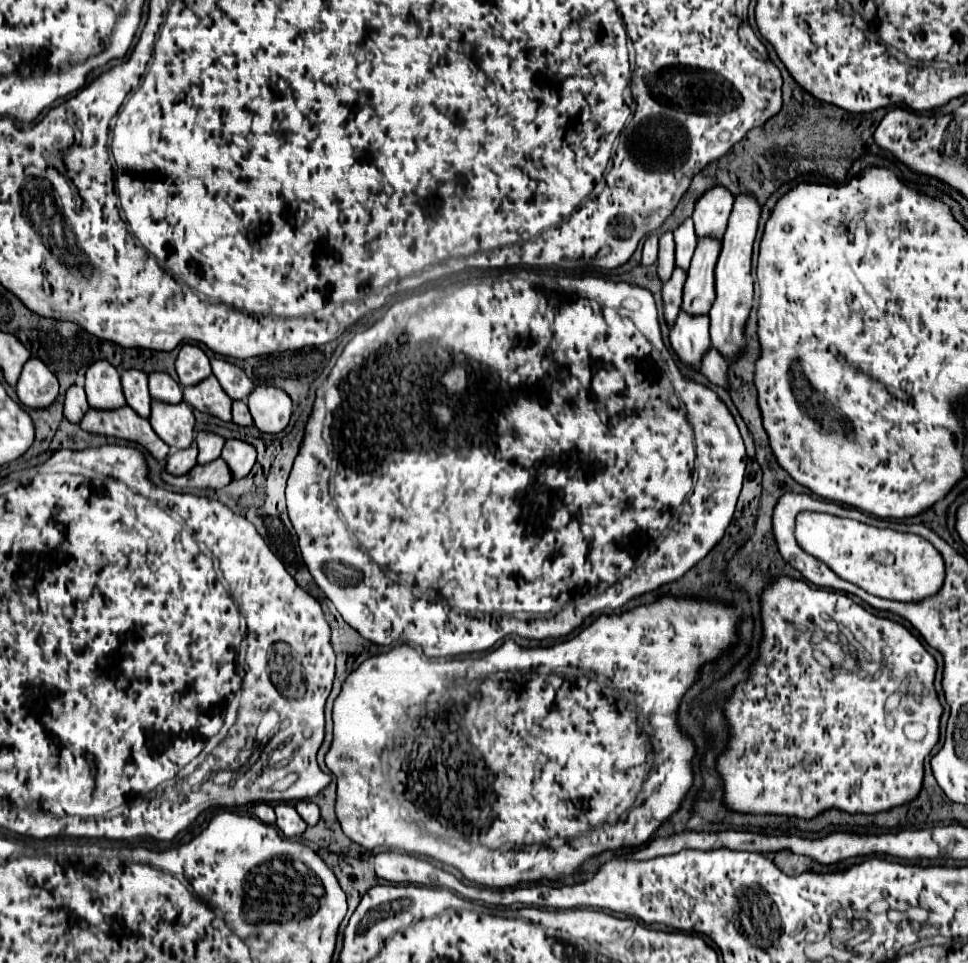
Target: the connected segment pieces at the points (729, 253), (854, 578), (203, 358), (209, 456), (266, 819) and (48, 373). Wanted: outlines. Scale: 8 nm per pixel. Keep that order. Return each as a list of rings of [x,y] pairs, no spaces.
[[[751,193],[735,197],[729,225],[723,235],[723,249],[715,267],[715,291],[717,299],[709,311],[711,317],[711,343],[721,351],[723,357],[733,357],[743,347],[743,325],[749,317],[753,303],[753,279],[751,279],[751,253],[759,223],[759,201]]]
[[[799,513],[795,517],[795,539],[805,553],[823,561],[835,575],[883,599],[917,601],[937,593],[945,581],[941,553],[927,539],[911,533],[877,529],[835,515]]]
[[[185,343],[181,347],[175,367],[177,367],[177,375],[183,387],[195,385],[211,375],[209,357],[205,355],[205,351],[199,345],[191,345],[191,343]]]
[[[199,431],[195,441],[197,441],[197,447],[199,447],[199,457],[197,457],[199,463],[209,463],[209,461],[221,457],[225,437],[211,433],[211,431]]]
[[[255,803],[251,805],[251,813],[257,815],[263,823],[267,825],[273,825],[275,823],[275,813],[273,813],[273,807],[267,805],[267,803]]]
[[[31,357],[17,381],[19,401],[27,407],[47,407],[59,393],[59,381],[55,373],[37,357]]]

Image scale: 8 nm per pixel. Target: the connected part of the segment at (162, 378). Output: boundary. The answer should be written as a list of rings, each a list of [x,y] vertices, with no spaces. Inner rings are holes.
[[[169,373],[149,375],[149,391],[151,391],[151,397],[157,401],[165,401],[165,403],[183,401],[183,391],[181,391],[179,383],[175,383],[171,379]]]

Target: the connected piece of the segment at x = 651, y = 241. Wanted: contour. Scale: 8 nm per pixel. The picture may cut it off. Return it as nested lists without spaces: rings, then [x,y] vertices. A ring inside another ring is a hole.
[[[649,235],[643,245],[643,265],[653,265],[657,261],[657,235]]]

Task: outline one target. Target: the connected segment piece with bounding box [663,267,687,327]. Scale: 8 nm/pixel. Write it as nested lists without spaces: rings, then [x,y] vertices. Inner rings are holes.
[[[675,267],[671,279],[663,283],[665,319],[667,319],[667,325],[669,325],[669,327],[671,327],[673,321],[677,319],[677,313],[679,313],[679,307],[681,307],[681,291],[683,291],[685,279],[687,279],[687,273],[685,273],[681,267]]]

